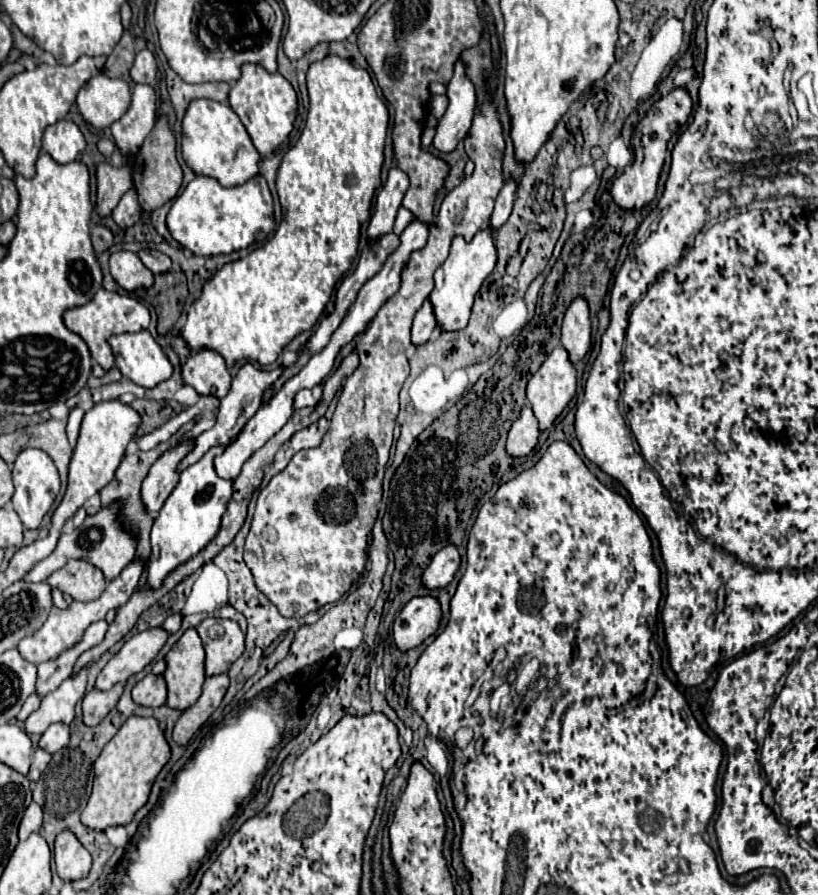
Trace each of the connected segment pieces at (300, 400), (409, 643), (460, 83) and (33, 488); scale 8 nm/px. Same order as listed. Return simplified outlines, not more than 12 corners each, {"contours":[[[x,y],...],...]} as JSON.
{"contours":[[[321,385],[305,389],[295,397],[295,409],[317,405]],[[413,597],[393,623],[399,651],[431,637],[441,621],[435,597]],[[457,59],[447,85],[449,107],[433,145],[453,151],[469,133],[475,87]],[[23,449],[13,465],[15,513],[37,529],[59,493],[55,463]]]}

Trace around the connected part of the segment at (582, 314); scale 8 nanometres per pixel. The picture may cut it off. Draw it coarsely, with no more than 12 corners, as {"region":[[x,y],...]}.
{"region":[[575,299],[563,319],[561,345],[577,363],[591,349],[585,299]]}

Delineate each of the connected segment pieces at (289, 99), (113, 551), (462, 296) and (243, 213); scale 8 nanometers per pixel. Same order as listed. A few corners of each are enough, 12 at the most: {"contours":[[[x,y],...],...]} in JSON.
{"contours":[[[245,63],[229,105],[265,157],[291,133],[297,93]],[[113,501],[63,533],[25,581],[45,581],[69,559],[115,579],[137,553],[137,533]],[[491,229],[453,239],[429,297],[441,331],[467,327],[497,261]],[[261,175],[237,187],[195,177],[167,227],[193,255],[261,243],[273,197]]]}

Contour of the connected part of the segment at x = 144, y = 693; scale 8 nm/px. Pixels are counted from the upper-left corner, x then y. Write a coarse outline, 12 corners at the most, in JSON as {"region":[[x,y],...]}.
{"region":[[145,675],[133,687],[133,701],[161,707],[167,701],[163,675]]}

